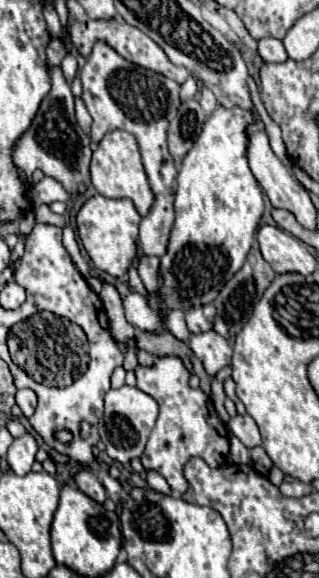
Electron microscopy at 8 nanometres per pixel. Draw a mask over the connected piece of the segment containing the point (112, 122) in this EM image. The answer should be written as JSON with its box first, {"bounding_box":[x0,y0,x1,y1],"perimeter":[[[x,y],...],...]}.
{"bounding_box":[80,42,180,258],"perimeter":[[[96,42],[90,56],[86,58],[84,68],[80,70],[82,78],[82,100],[92,116],[92,142],[98,144],[104,134],[114,130],[126,130],[136,136],[142,162],[152,186],[152,192],[156,196],[154,208],[150,210],[150,216],[144,216],[140,222],[140,248],[146,256],[162,258],[166,254],[170,230],[174,224],[174,180],[176,180],[176,166],[166,146],[166,130],[170,118],[176,116],[180,106],[180,86],[148,68],[136,66],[122,58],[112,46],[106,42]]]}

